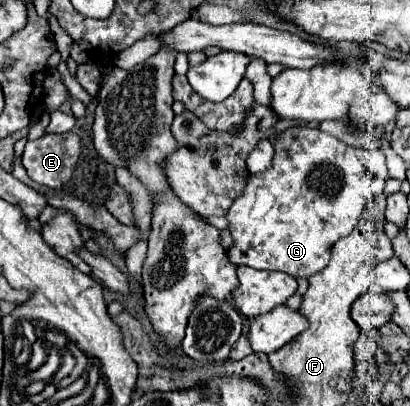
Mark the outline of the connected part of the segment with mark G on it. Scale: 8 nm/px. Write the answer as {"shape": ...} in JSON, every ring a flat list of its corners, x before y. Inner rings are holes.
{"shape":[[308,126,288,128,282,136,278,136,278,144,274,148,276,148,276,154,274,154,272,168,268,168,266,172,254,174,248,180,248,186,246,186,244,194,240,198,236,198,236,202,232,204,232,210,228,210,228,214,226,214,226,218,230,222,230,232,232,232,232,238,234,238,234,244,228,250,228,254,230,254,232,262,238,264,238,266,250,266,250,268,260,268,260,270,280,270,280,272,286,272,290,276,306,276,308,278,308,276,316,274,318,270,322,270,326,266,326,254,330,252,334,242,338,238,342,238,342,236,348,236,354,230,354,226,358,224,358,220,360,220,364,208,368,206,370,198,384,192,384,184,388,180,386,156,380,150,362,150,362,148,348,146,342,140,338,140,336,136,330,136,330,134,326,134,326,132,318,130,318,128,308,128]]}

